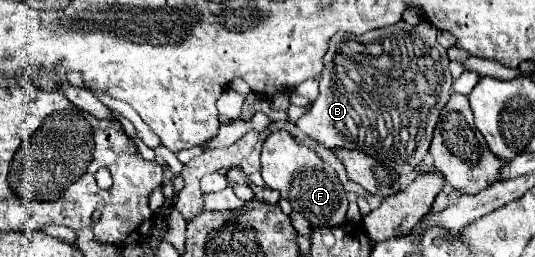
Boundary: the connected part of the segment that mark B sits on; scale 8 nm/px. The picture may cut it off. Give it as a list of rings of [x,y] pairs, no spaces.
[[[399,22],[395,26],[379,28],[363,36],[337,34],[329,42],[329,52],[323,58],[325,70],[321,74],[321,94],[313,102],[311,110],[295,124],[307,136],[331,150],[357,148],[367,156],[377,158],[381,164],[395,168],[395,172],[399,174],[411,172],[417,164],[423,162],[439,114],[453,94],[453,78],[449,72],[447,50],[435,40],[435,34],[437,28],[433,28],[429,22],[419,22],[417,26]]]

